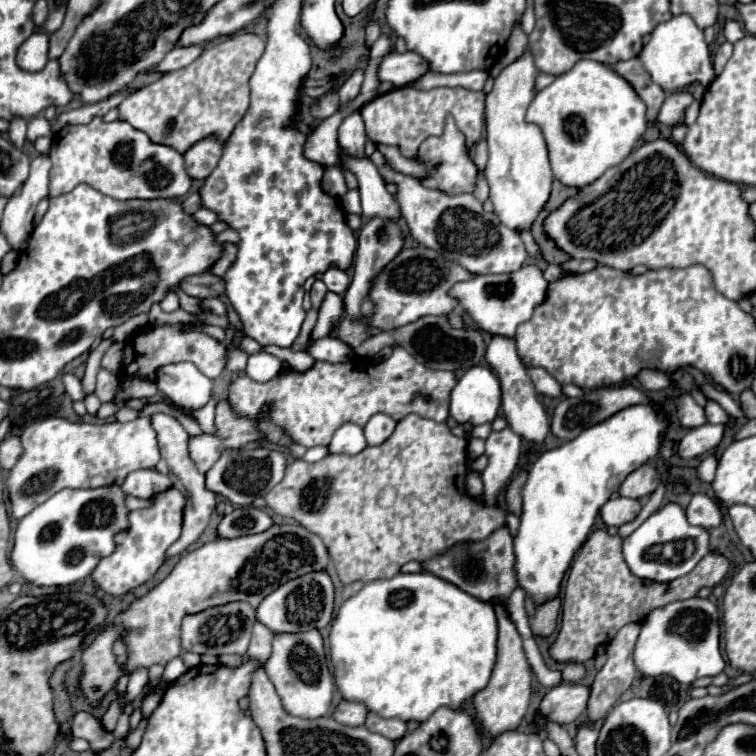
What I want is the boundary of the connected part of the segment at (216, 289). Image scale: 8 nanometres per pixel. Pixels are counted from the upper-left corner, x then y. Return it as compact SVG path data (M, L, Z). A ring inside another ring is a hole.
M202 273L202 275L192 275L180 281L180 291L192 295L192 297L216 297L224 293L224 283L220 283L220 277Z

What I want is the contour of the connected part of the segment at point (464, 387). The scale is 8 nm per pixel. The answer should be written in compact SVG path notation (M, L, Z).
M470 367L452 389L450 417L458 423L492 423L500 407L500 383L490 367Z

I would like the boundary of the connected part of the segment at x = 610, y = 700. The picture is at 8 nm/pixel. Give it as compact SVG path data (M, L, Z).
M626 623L624 627L618 629L618 633L614 635L614 639L606 645L606 653L608 653L608 661L604 663L604 667L596 673L596 679L592 683L592 695L588 701L588 721L596 723L598 719L602 719L620 699L620 695L632 685L634 677L636 677L636 667L632 661L632 653L634 653L634 643L638 639L638 631L640 631L640 623Z

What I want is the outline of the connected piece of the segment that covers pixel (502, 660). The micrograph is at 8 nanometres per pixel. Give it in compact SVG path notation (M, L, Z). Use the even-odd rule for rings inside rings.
M496 605L496 617L498 617L498 659L496 659L496 667L492 671L490 683L486 689L478 691L472 699L472 707L476 717L480 719L482 727L486 729L486 733L490 737L498 737L506 731L514 731L518 729L518 725L522 723L528 705L530 705L530 697L532 697L532 669L530 663L524 655L522 649L522 639L512 623L512 619L506 615L504 605Z

